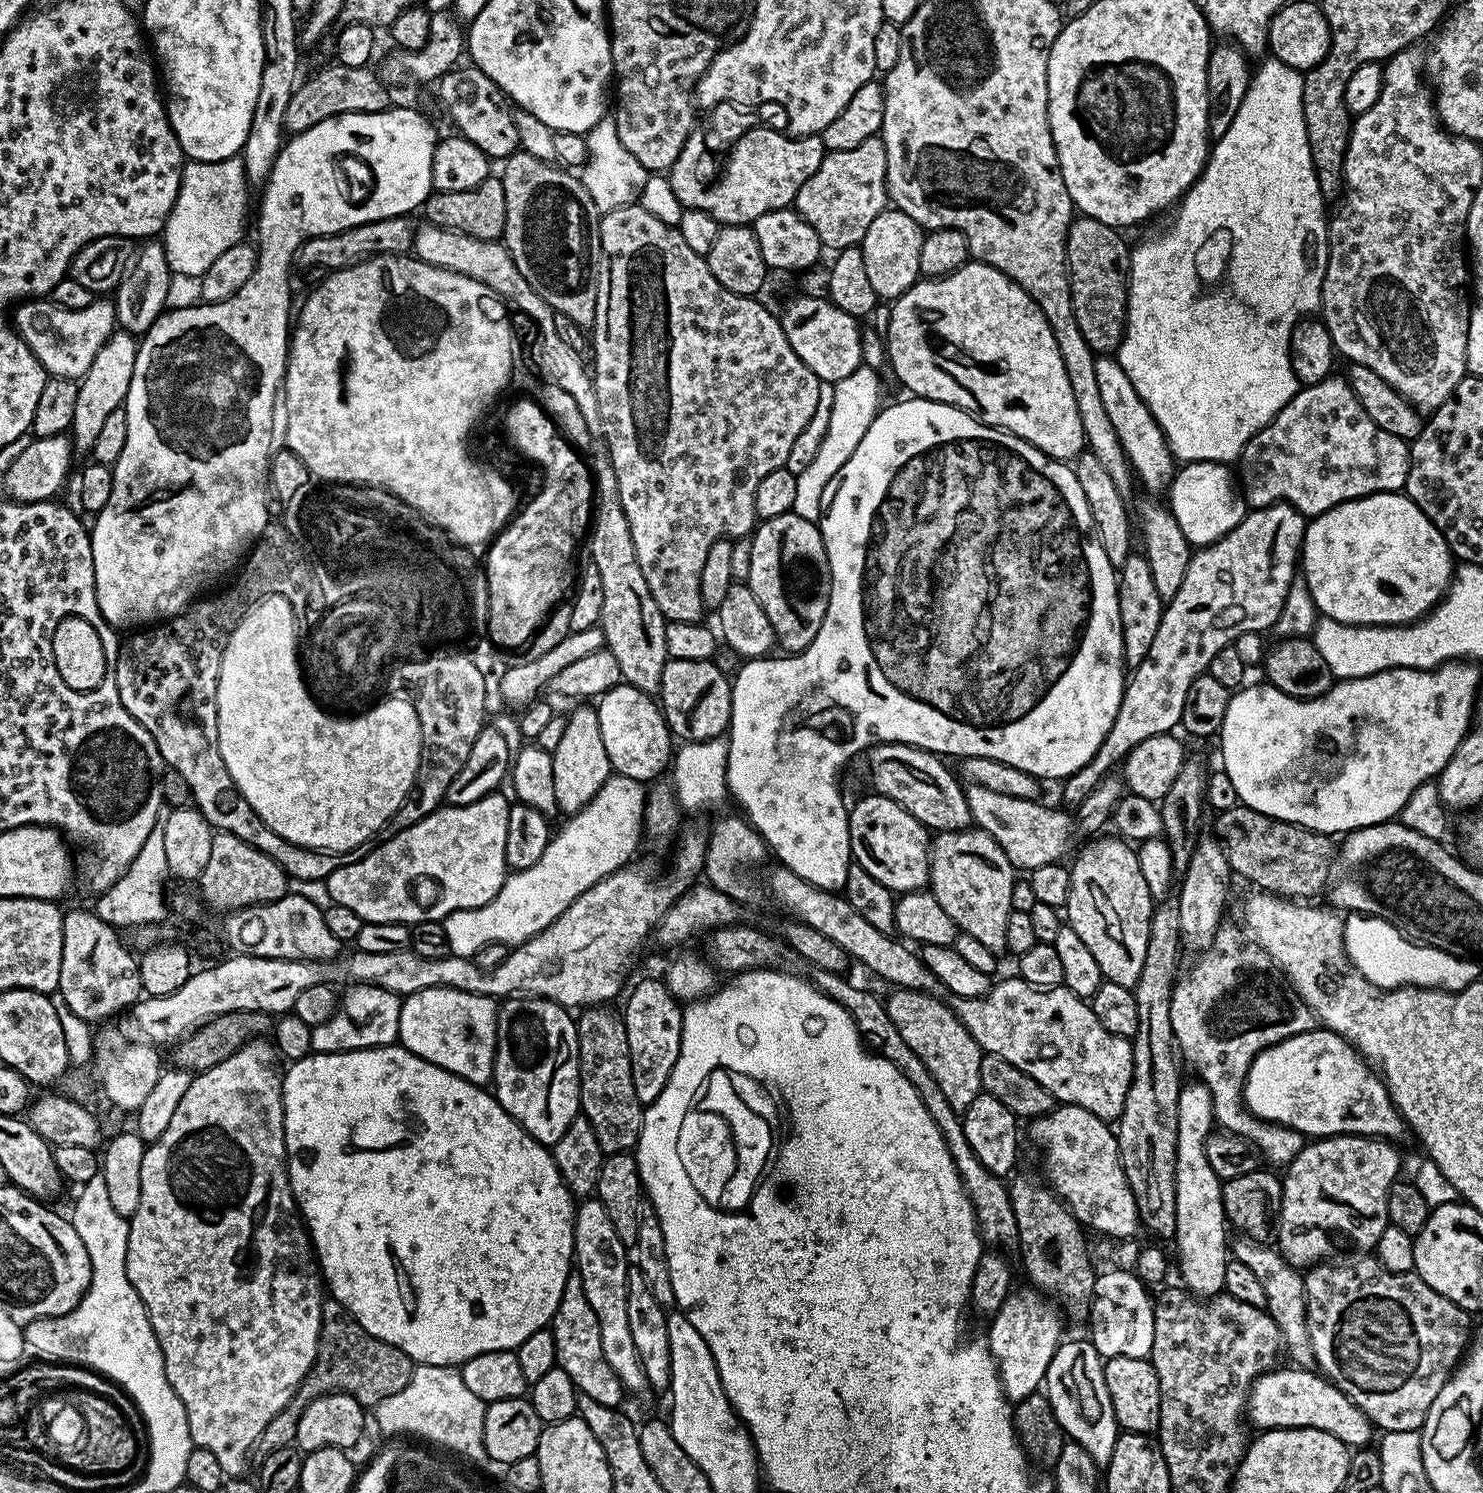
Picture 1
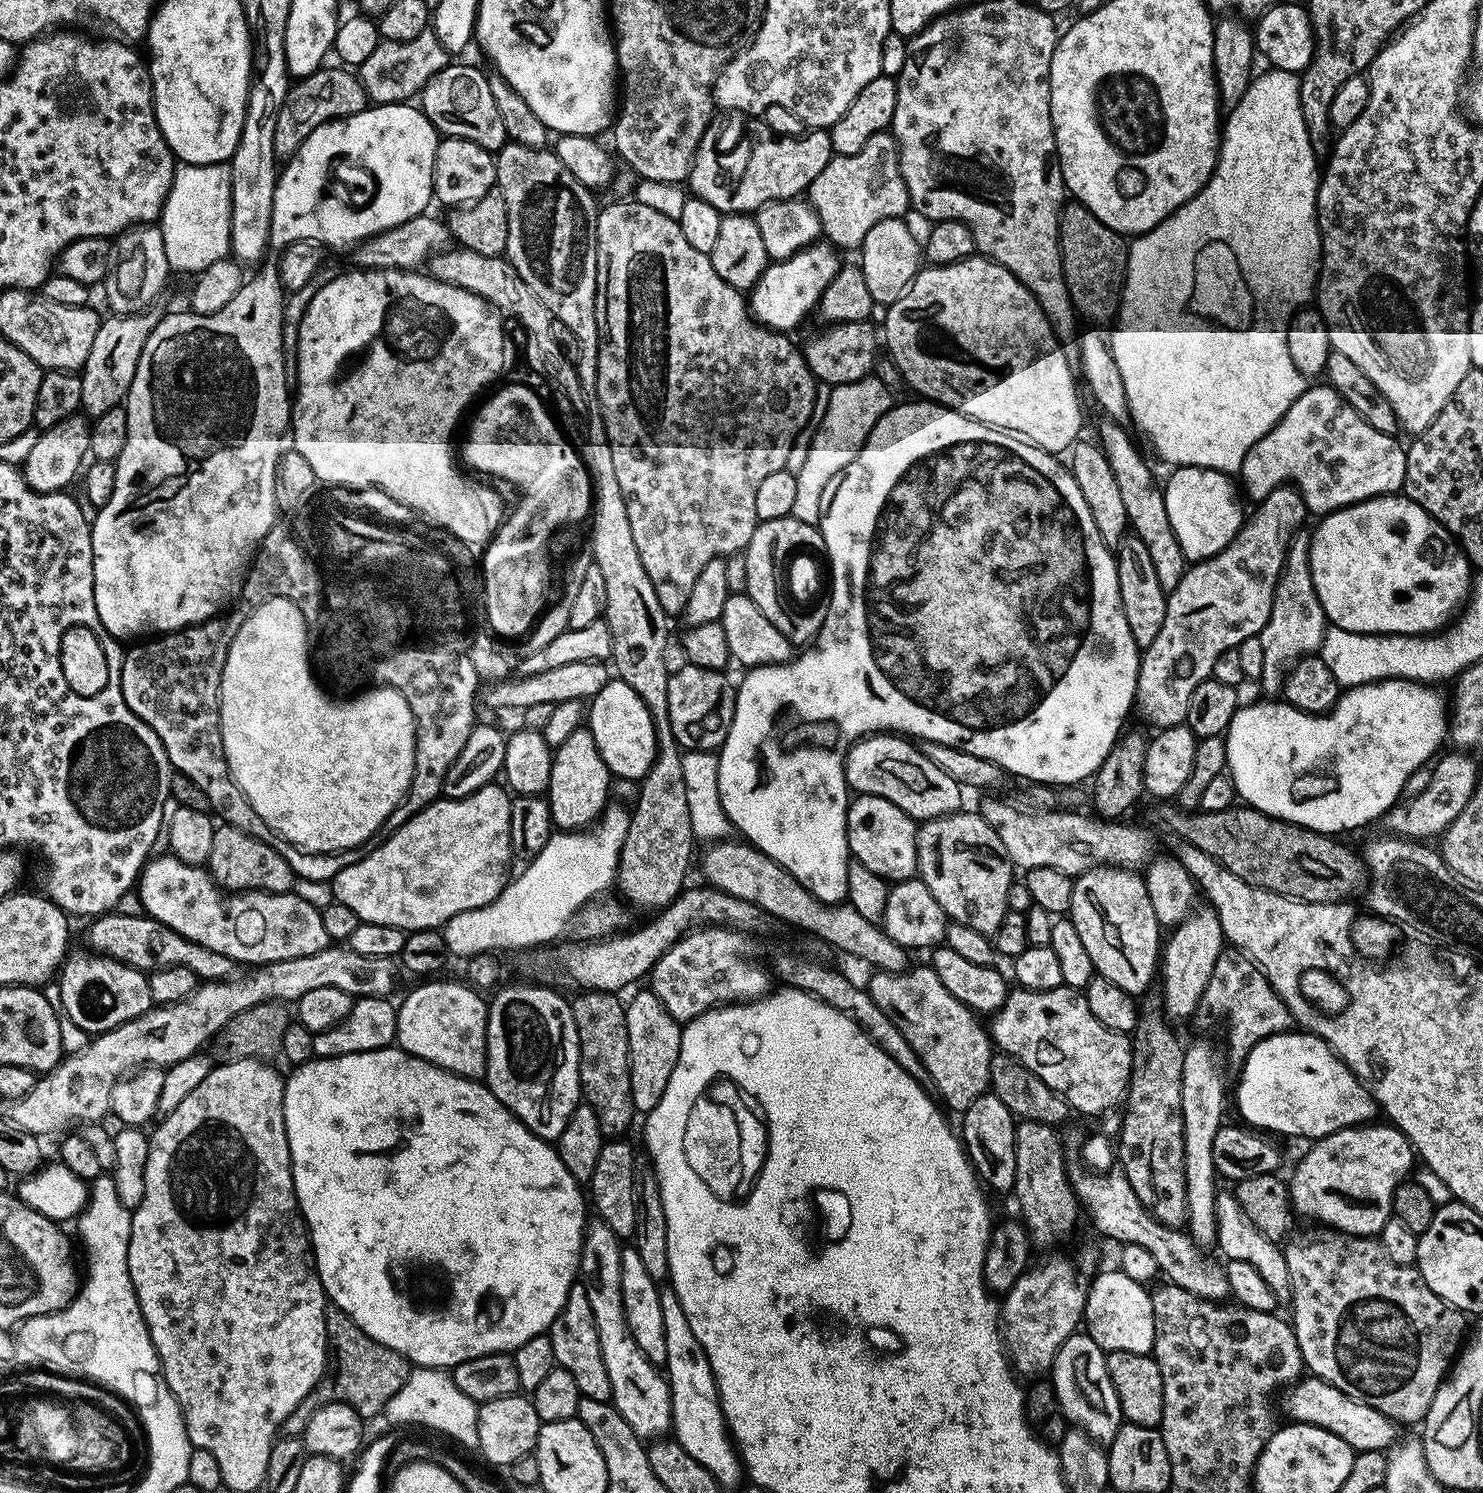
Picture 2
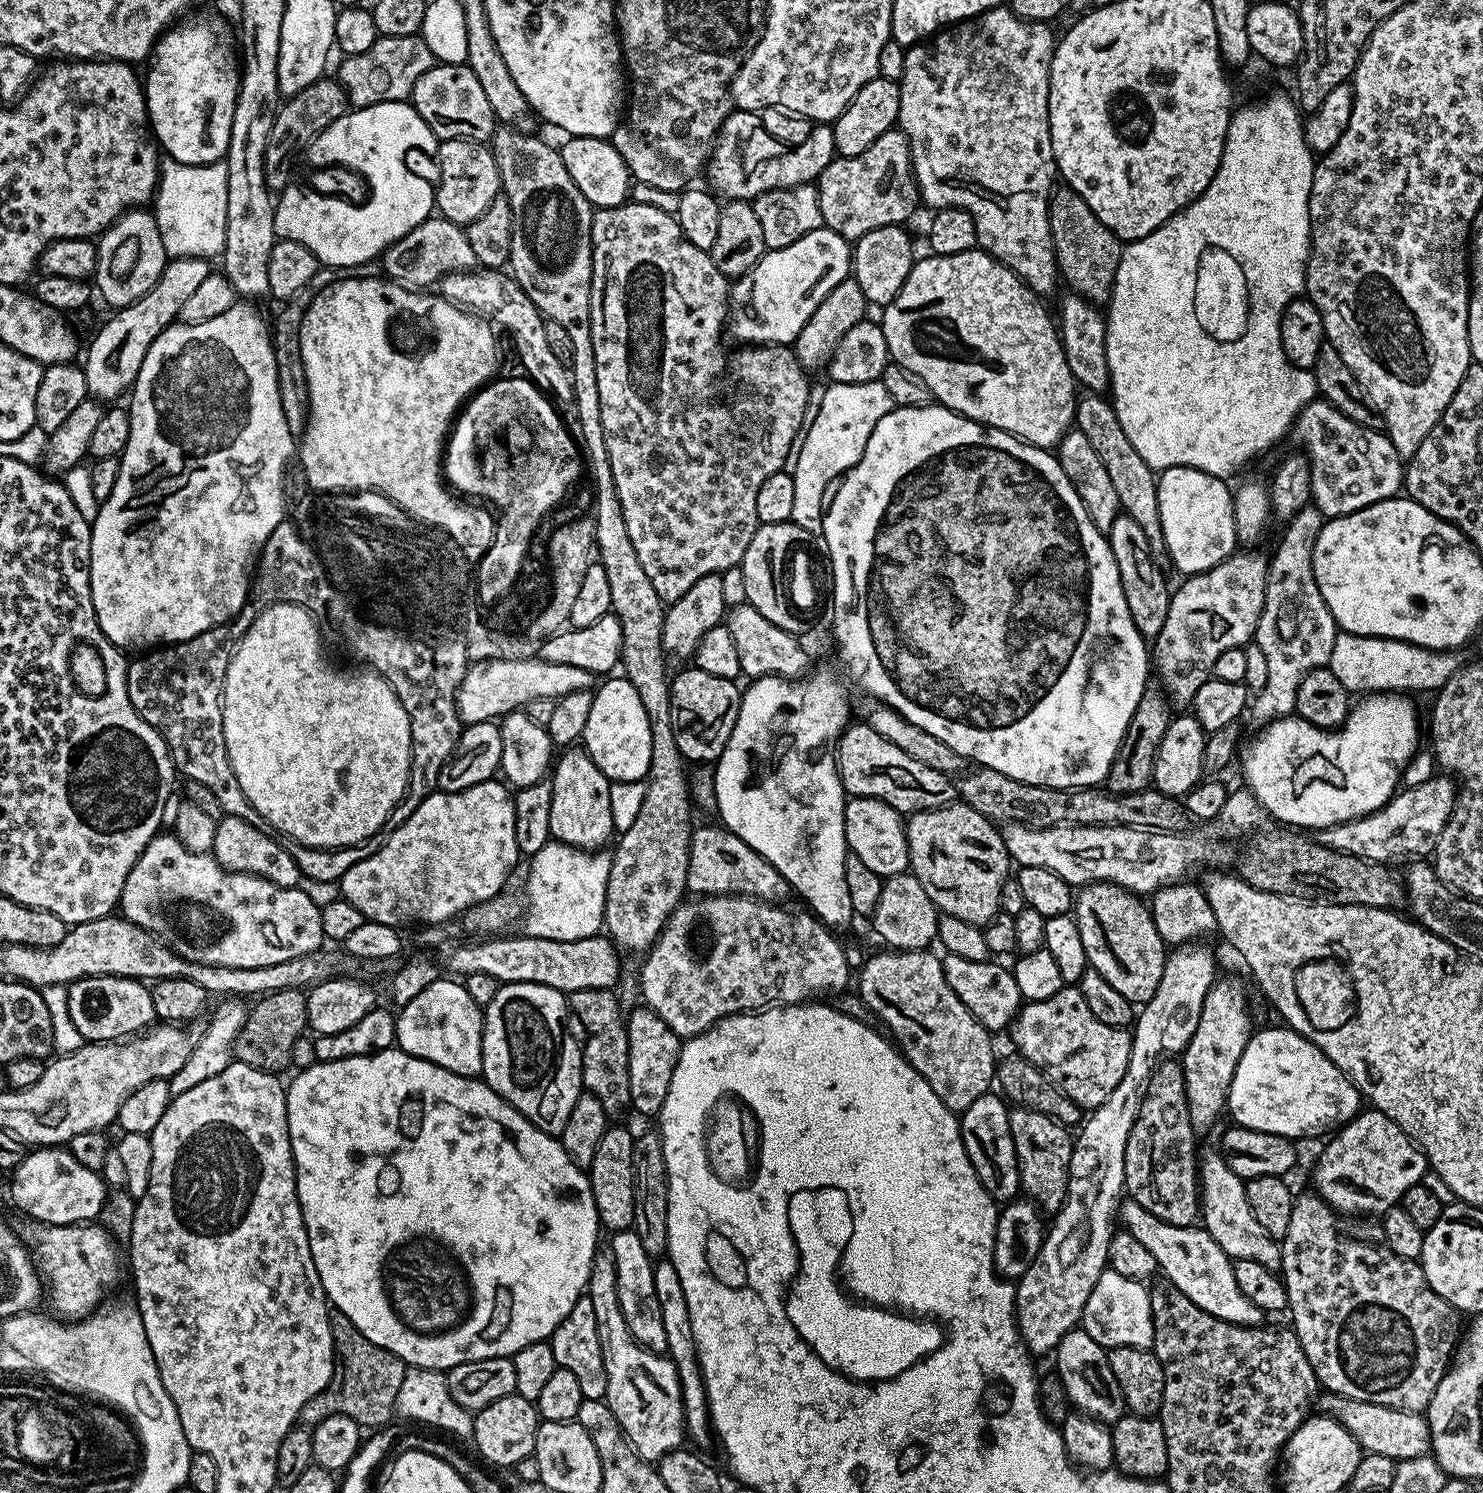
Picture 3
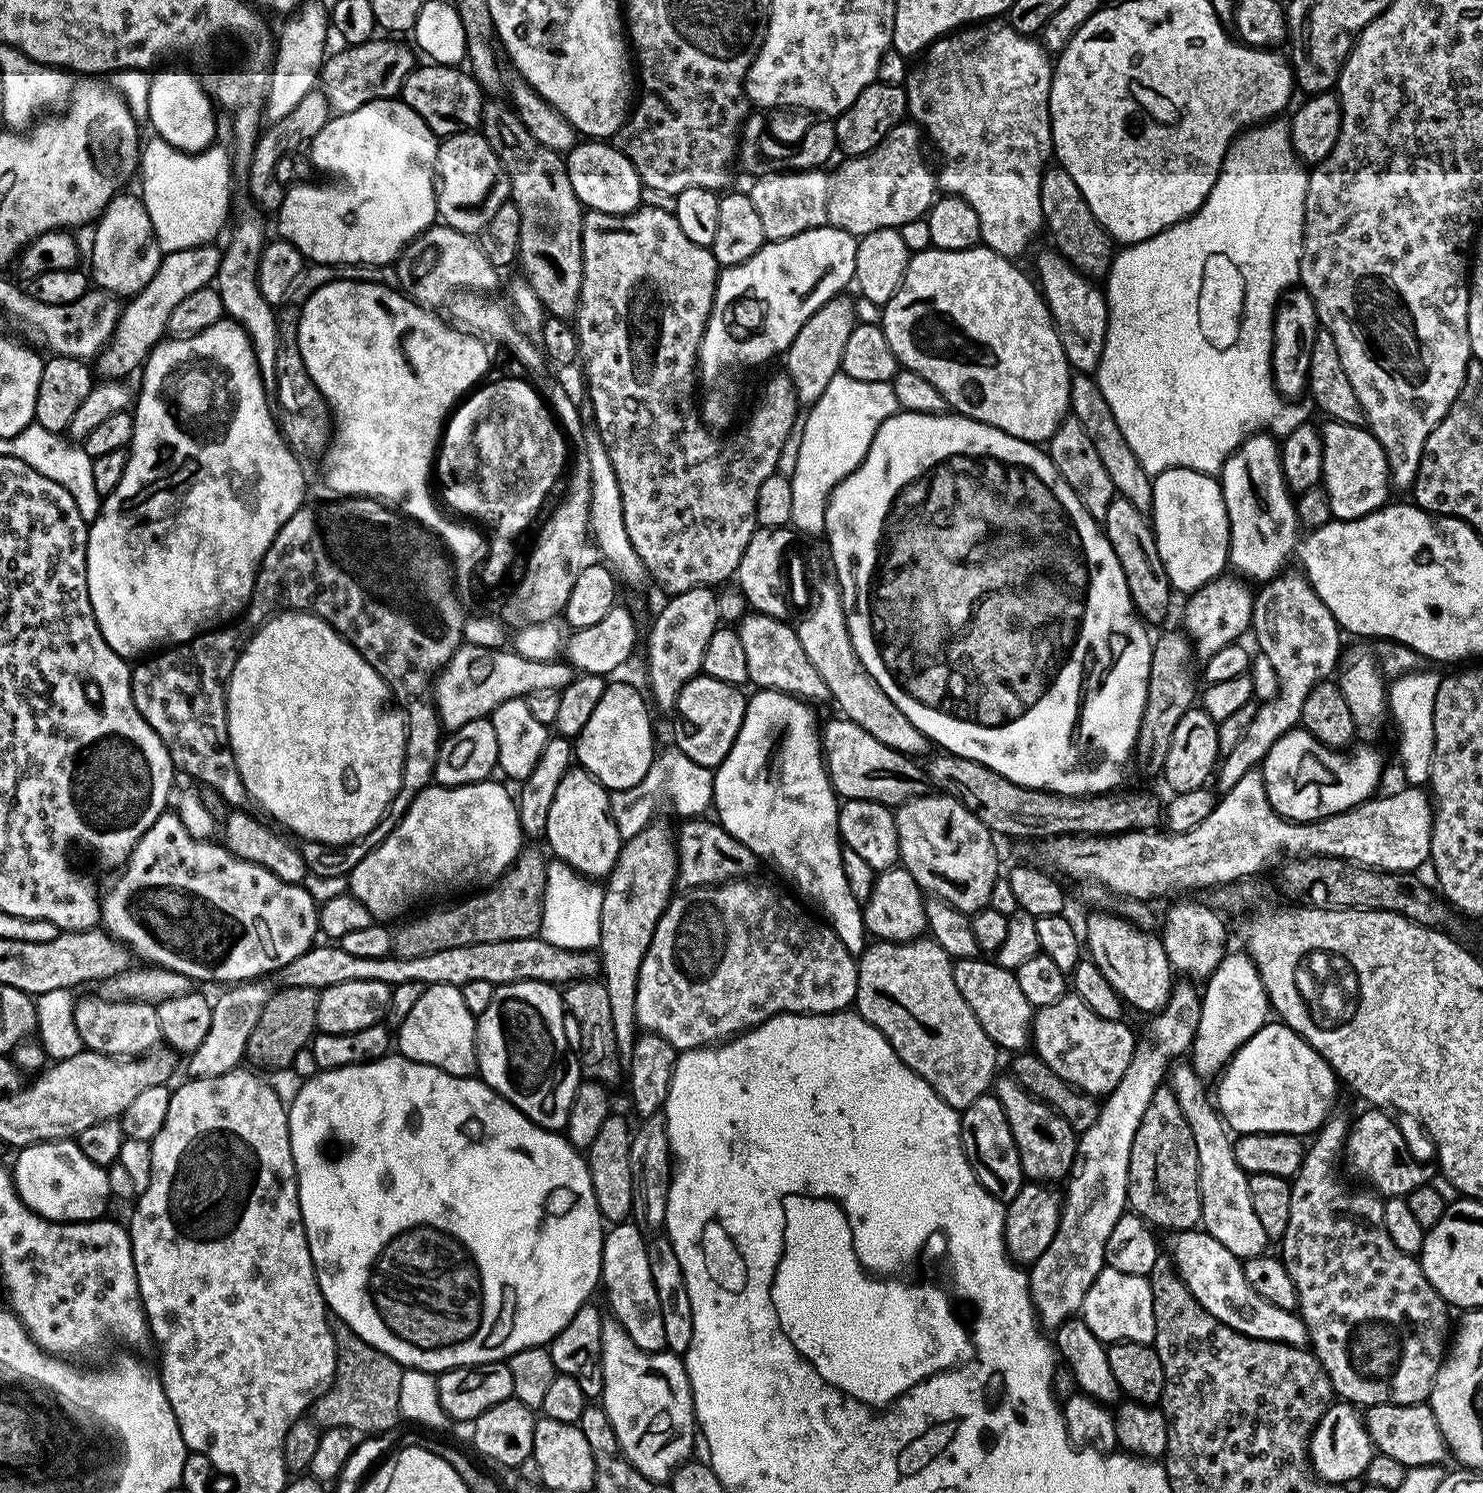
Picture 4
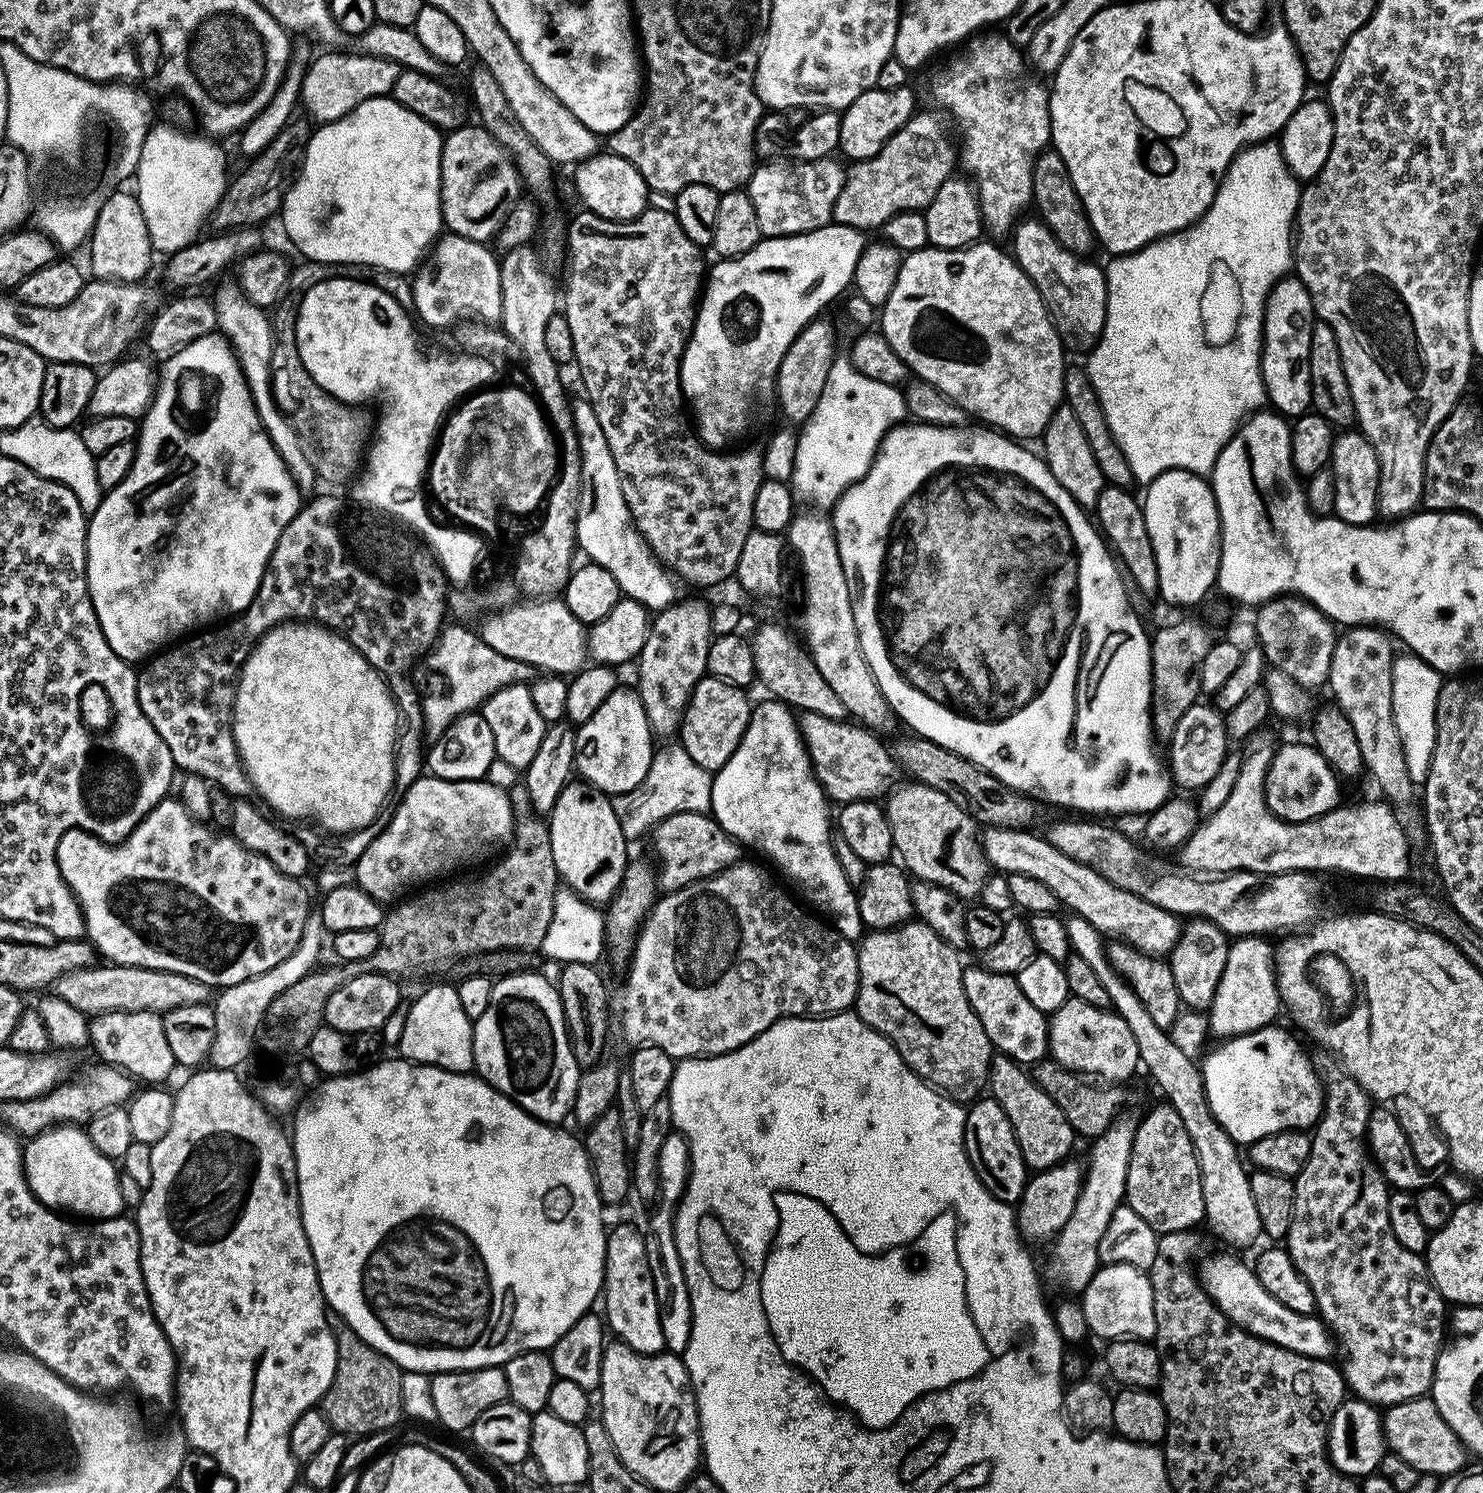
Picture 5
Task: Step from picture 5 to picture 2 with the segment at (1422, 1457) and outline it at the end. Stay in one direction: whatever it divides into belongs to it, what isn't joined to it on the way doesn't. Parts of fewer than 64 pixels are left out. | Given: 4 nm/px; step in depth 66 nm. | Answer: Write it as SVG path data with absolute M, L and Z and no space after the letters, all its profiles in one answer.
M1305 1375L1291 1385L1283 1395L1279 1397L1278 1408L1288 1415L1289 1421L1330 1430L1330 1434L1338 1434L1338 1438L1342 1438L1342 1442L1346 1442L1346 1446L1350 1446L1353 1453L1366 1450L1384 1452L1397 1443L1398 1425L1395 1420L1386 1418L1386 1414L1374 1410L1374 1406L1366 1406L1366 1402L1350 1398L1350 1394L1342 1394L1338 1386L1316 1376Z

